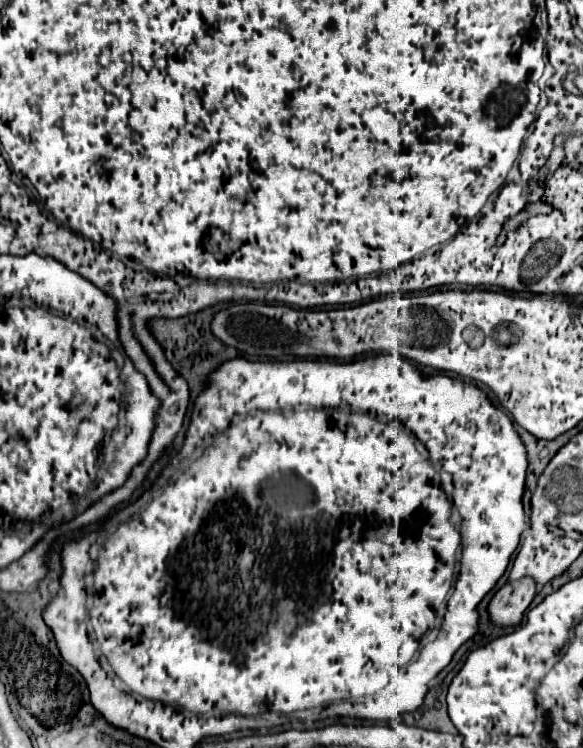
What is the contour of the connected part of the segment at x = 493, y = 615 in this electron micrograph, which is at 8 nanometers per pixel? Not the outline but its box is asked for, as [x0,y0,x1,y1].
[487,578,537,626]

